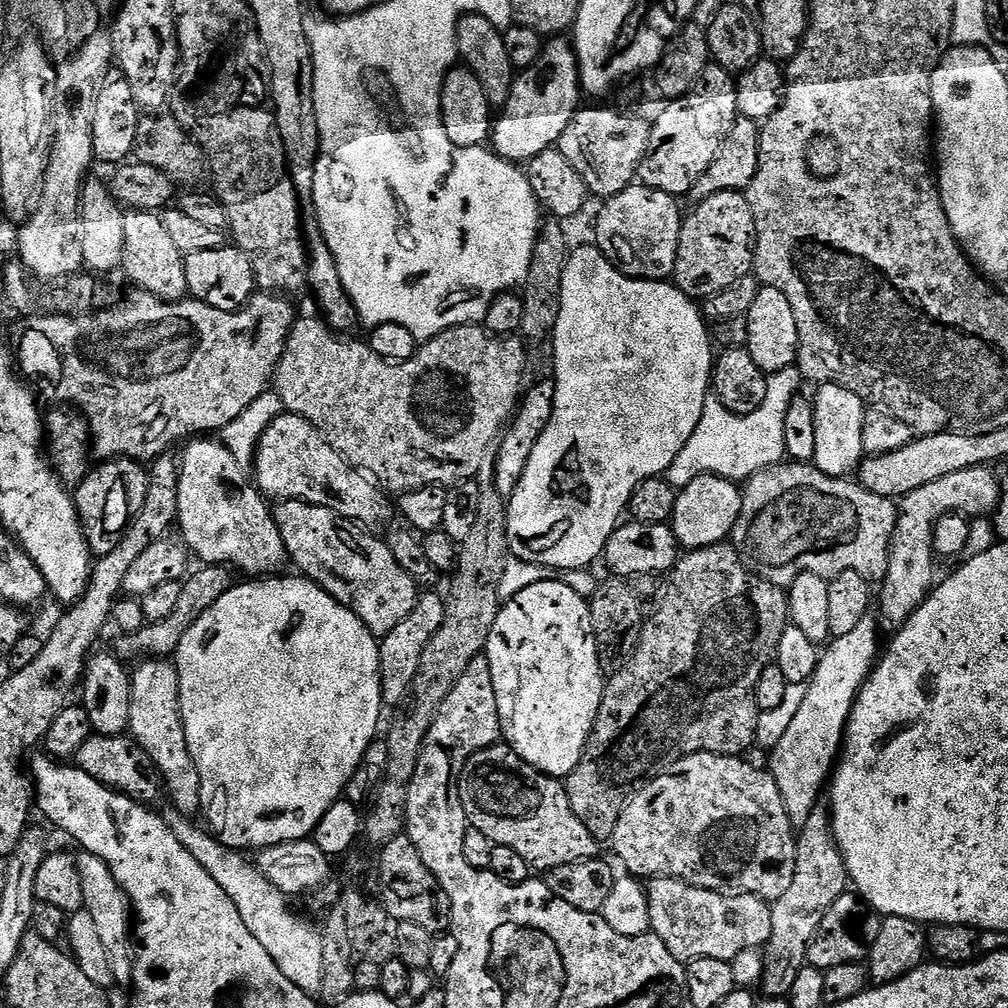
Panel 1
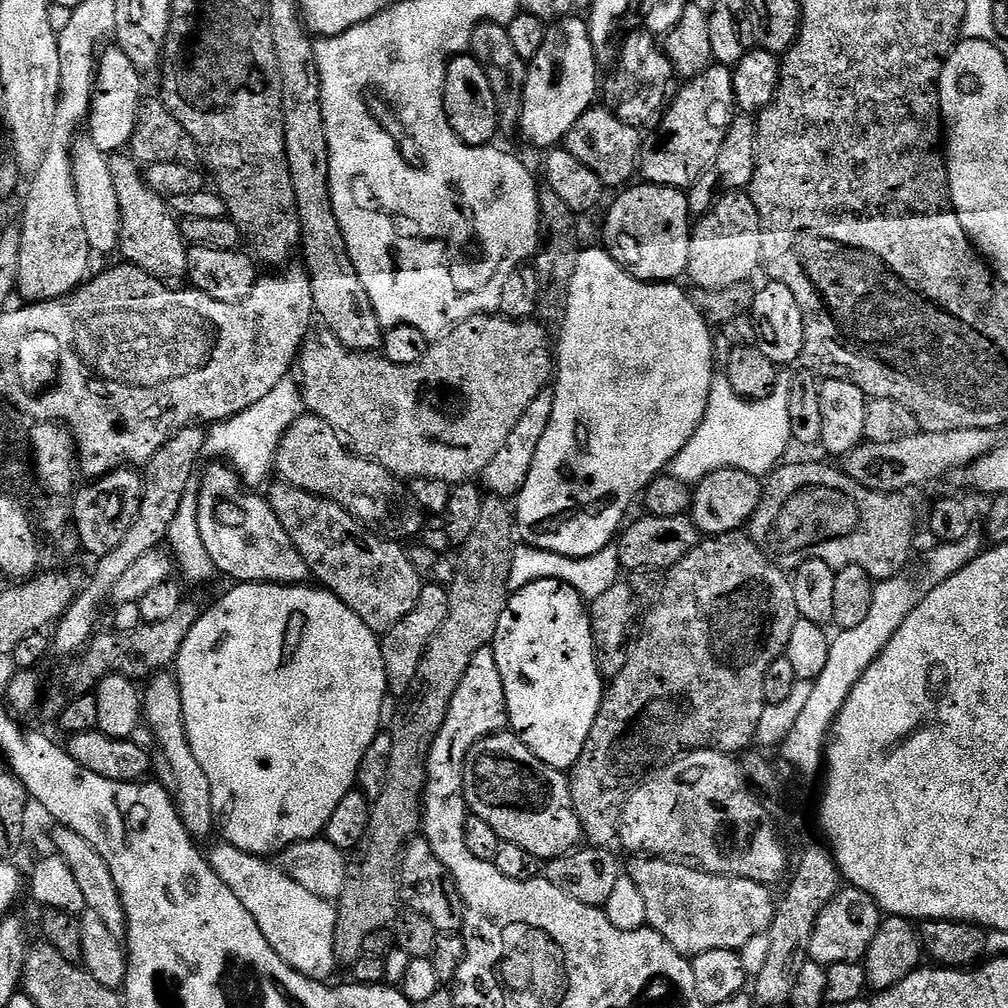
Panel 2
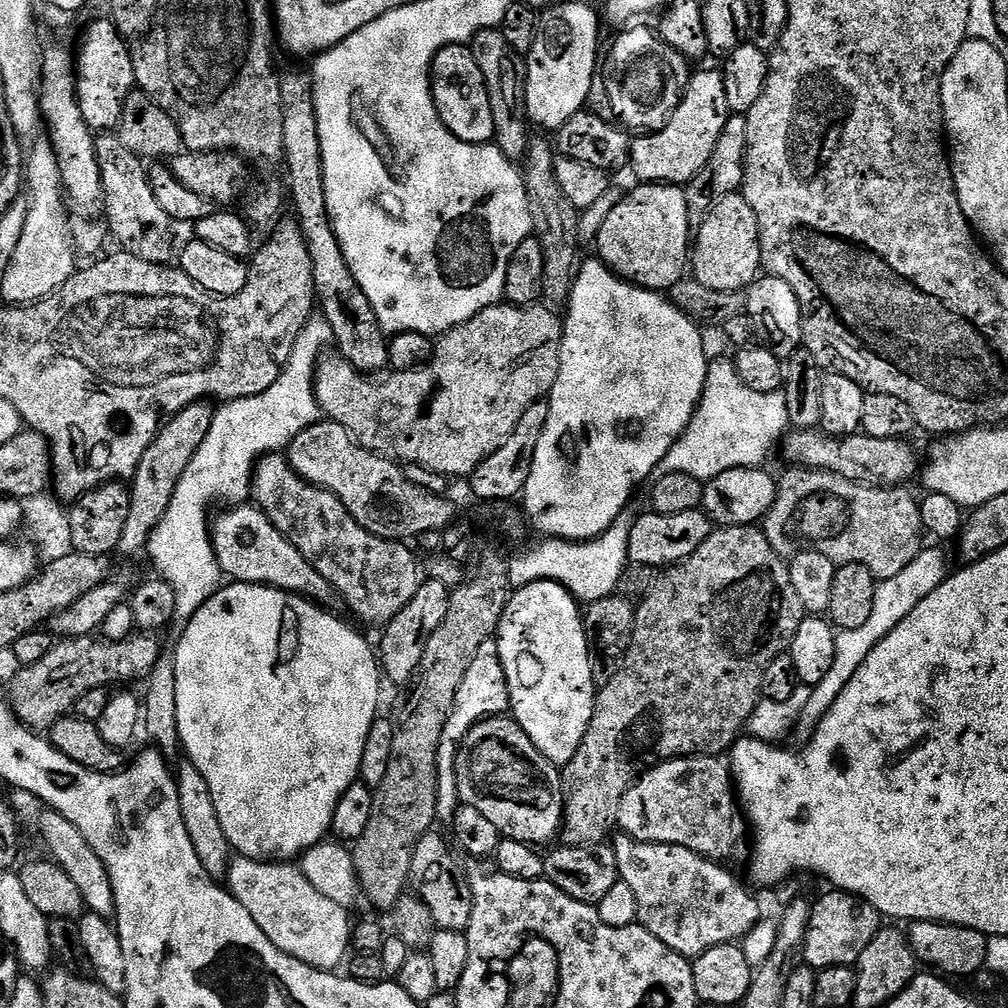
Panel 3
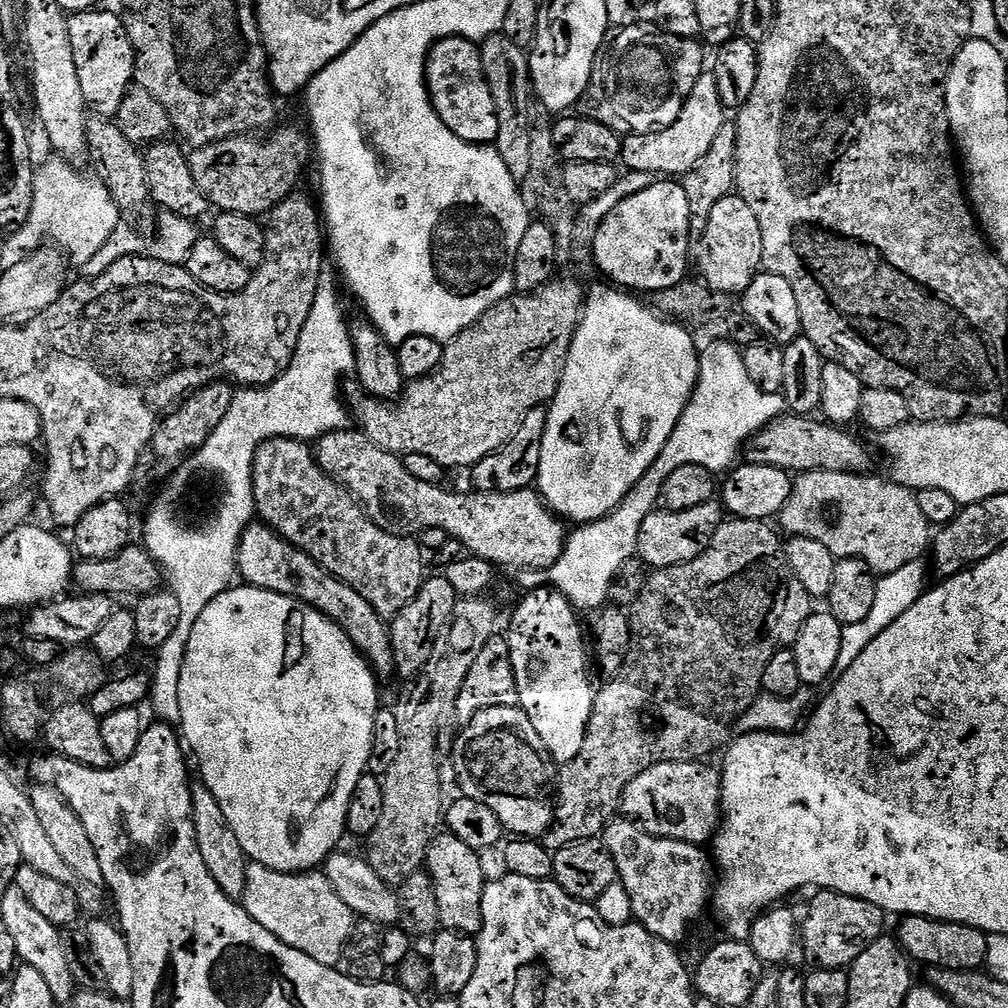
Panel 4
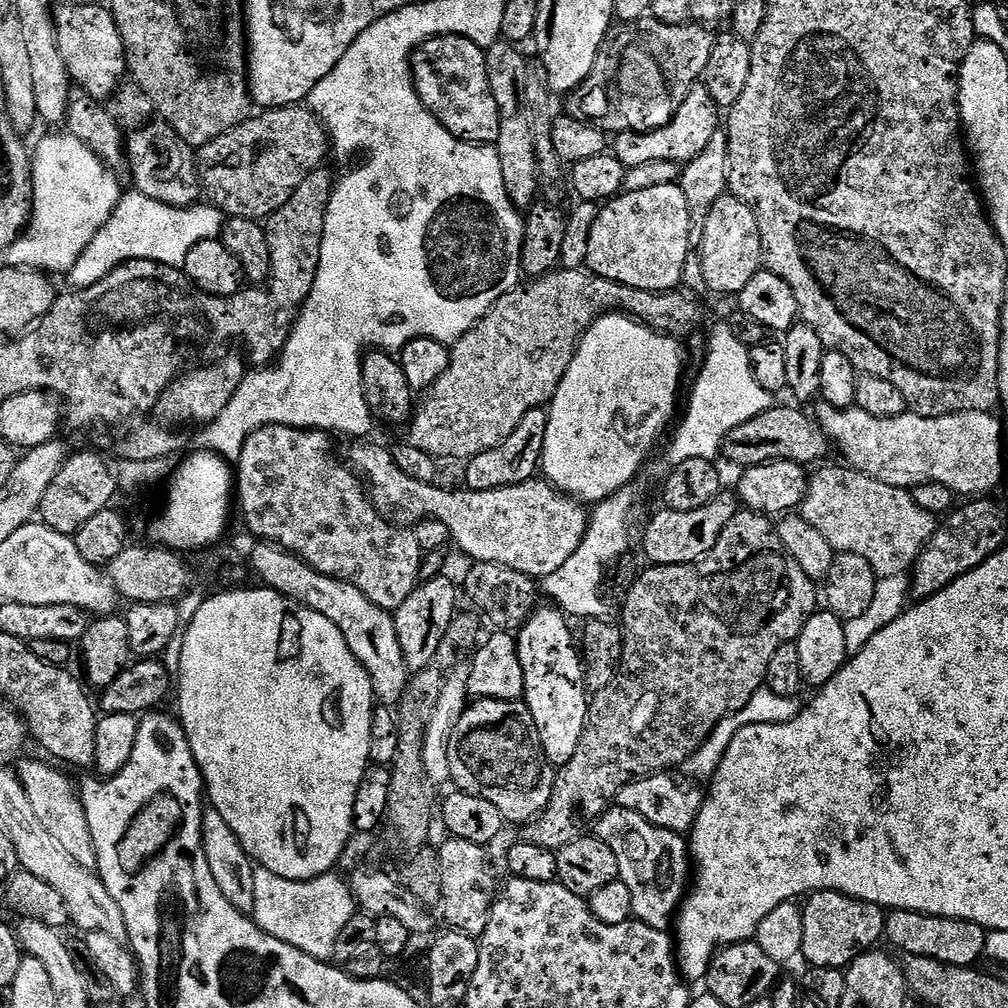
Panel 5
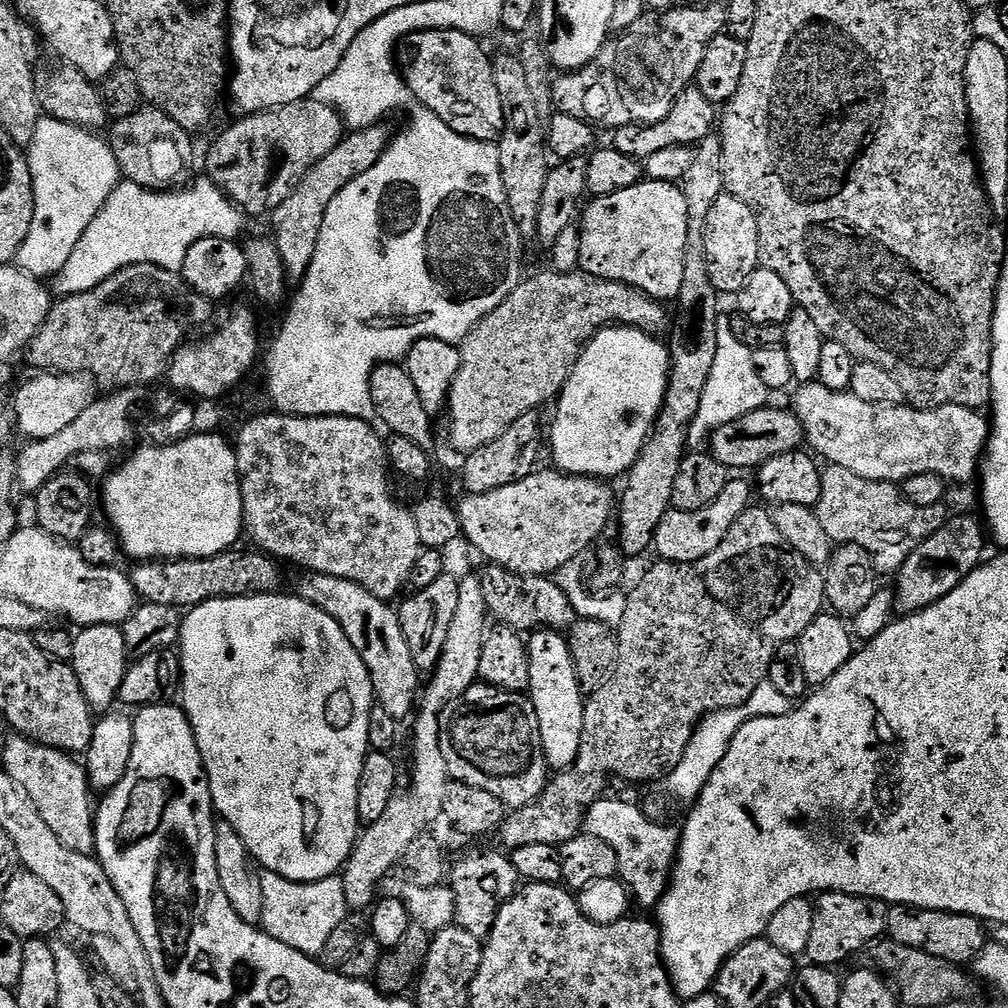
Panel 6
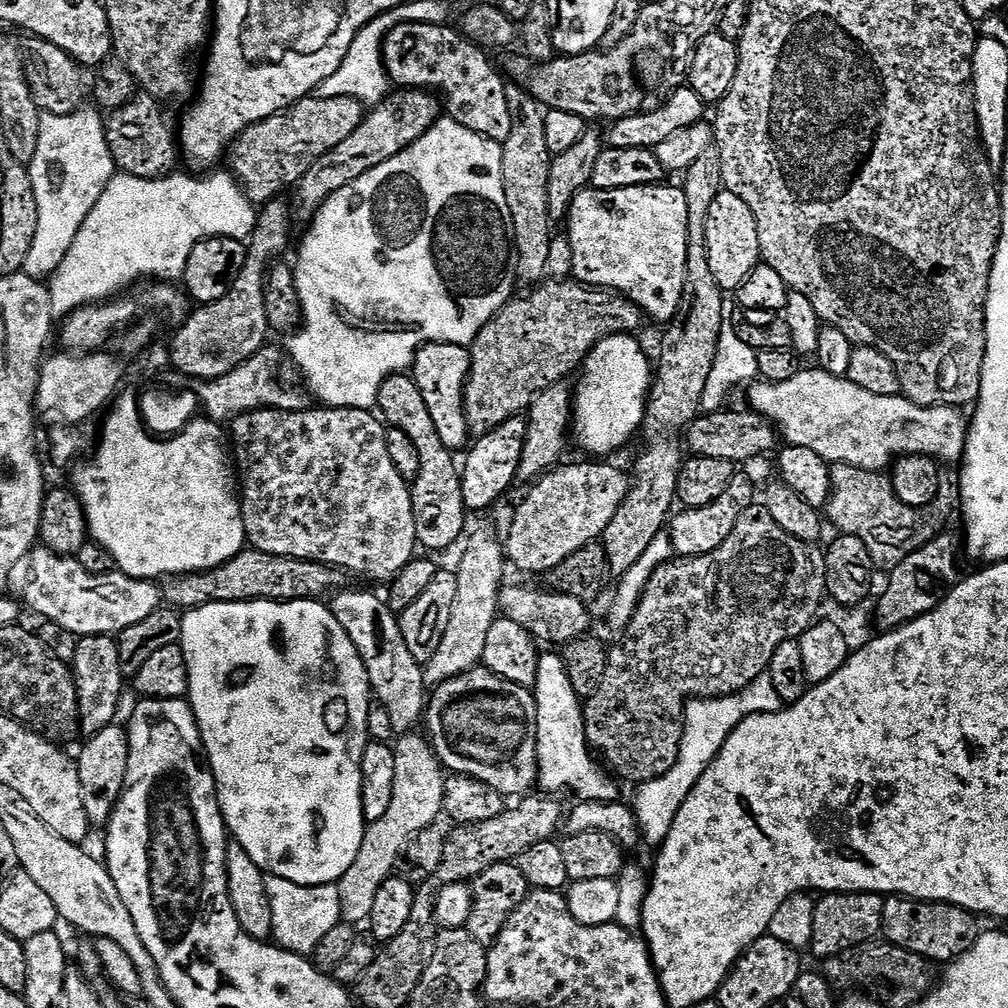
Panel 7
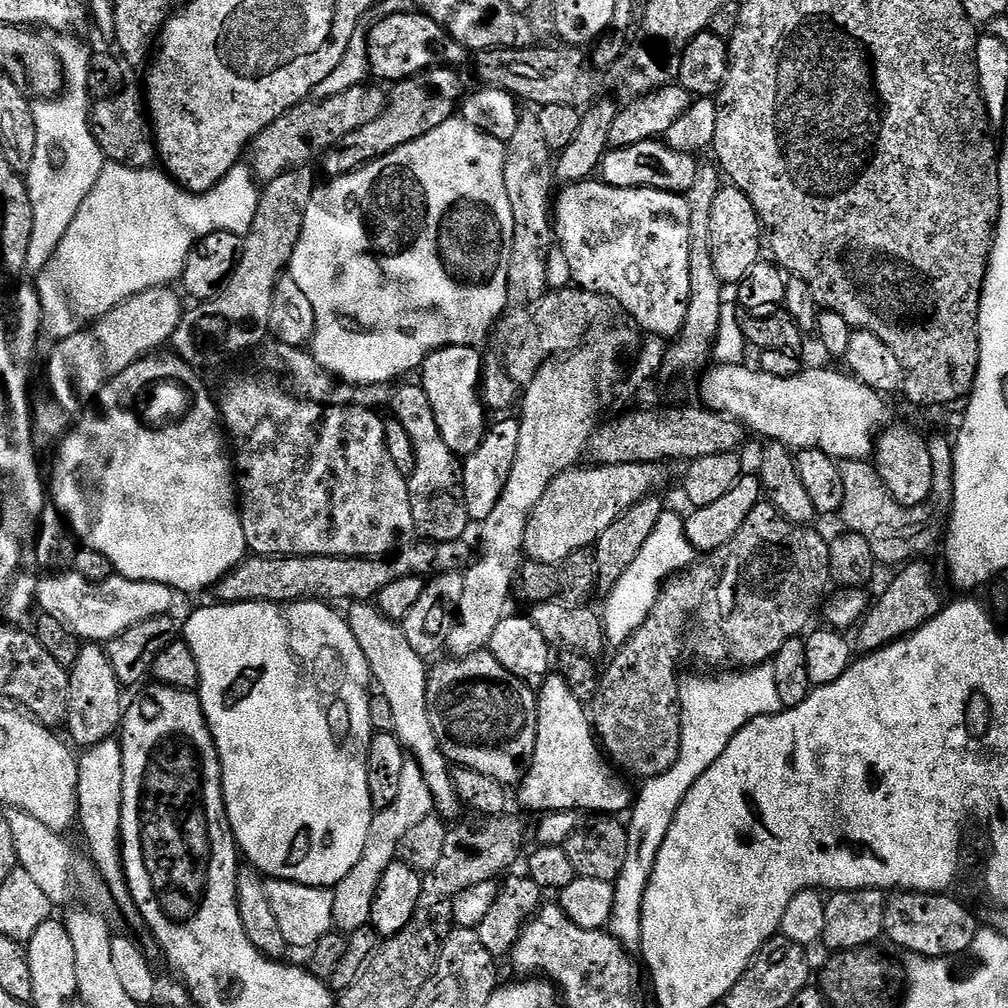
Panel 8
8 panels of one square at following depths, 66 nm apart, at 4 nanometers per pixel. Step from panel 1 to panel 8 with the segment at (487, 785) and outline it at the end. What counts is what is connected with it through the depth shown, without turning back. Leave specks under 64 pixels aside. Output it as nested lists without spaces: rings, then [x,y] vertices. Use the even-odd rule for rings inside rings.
[[[487,650],[471,652],[469,656],[451,662],[453,664],[431,665],[426,690],[430,726],[434,726],[444,756],[453,765],[478,770],[505,786],[519,785],[524,779],[525,764],[531,761],[536,745],[537,693],[529,684],[510,674],[510,670],[506,670],[506,666],[502,666],[502,662]]]

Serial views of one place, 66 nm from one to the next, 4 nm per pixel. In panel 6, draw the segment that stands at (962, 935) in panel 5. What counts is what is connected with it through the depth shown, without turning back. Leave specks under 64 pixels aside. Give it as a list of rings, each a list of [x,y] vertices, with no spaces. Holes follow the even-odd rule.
[[[894,904],[888,910],[887,939],[902,942],[902,946],[914,946],[914,950],[926,950],[934,958],[946,958],[946,962],[968,966],[984,949],[985,925],[973,916],[957,912],[939,912],[925,908],[912,908],[908,904]]]

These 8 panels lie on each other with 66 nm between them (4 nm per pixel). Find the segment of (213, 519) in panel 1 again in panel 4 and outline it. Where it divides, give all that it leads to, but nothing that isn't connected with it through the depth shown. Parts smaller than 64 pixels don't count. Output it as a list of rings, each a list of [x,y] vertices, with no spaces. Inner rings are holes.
[[[263,522],[249,524],[240,535],[236,550],[236,566],[238,576],[245,585],[262,590],[277,592],[309,604],[336,623],[341,630],[354,642],[361,656],[368,661],[377,677],[392,676],[396,671],[392,634],[385,617],[380,616],[368,602],[346,582],[334,578],[314,558],[310,558],[293,544],[287,544],[277,532],[272,531]],[[244,579],[244,580],[243,580]]]

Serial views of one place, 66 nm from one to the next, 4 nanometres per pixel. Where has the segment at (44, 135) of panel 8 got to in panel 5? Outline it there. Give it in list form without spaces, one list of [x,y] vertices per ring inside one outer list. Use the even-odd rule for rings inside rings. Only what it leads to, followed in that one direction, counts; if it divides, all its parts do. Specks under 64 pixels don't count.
[[[71,134],[63,135],[44,136],[37,142],[36,148],[34,144],[34,151],[30,156],[32,162],[32,217],[28,220],[28,227],[25,228],[24,233],[9,248],[3,249],[3,263],[9,268],[35,268],[36,271],[45,274],[53,274],[52,272],[60,272],[60,274],[68,273],[74,266],[74,262],[78,262],[78,258],[82,256],[82,250],[86,250],[86,246],[90,244],[94,238],[94,234],[108,221],[109,217],[112,216],[112,211],[118,206],[122,195],[122,187],[120,188],[119,182],[116,181],[117,173],[105,166],[98,158],[98,154],[94,154],[94,150],[90,150],[90,146],[86,146],[78,137]]]

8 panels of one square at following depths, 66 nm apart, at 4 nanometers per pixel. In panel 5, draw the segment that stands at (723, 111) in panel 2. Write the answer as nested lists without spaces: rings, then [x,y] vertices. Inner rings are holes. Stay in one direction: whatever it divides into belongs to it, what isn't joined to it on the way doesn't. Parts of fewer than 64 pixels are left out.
[[[693,86],[685,91],[680,108],[672,115],[666,126],[655,128],[652,132],[618,132],[610,144],[611,155],[622,162],[625,169],[642,166],[646,162],[674,162],[685,165],[689,160],[698,158],[706,146],[710,146],[710,138],[721,131],[722,109],[710,98],[710,94],[702,86]]]

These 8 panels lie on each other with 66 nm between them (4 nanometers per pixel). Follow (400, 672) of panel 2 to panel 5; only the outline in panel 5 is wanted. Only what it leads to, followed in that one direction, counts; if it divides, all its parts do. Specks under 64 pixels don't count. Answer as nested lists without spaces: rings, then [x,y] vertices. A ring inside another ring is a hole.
[[[441,574],[433,580],[425,580],[417,584],[416,588],[402,602],[402,606],[396,609],[396,629],[398,630],[398,642],[402,646],[402,654],[406,658],[406,666],[409,673],[421,672],[423,668],[432,667],[432,659],[438,654],[438,646],[442,646],[442,638],[446,630],[452,625],[452,621],[458,615],[456,609],[456,592],[458,596],[458,584]]]

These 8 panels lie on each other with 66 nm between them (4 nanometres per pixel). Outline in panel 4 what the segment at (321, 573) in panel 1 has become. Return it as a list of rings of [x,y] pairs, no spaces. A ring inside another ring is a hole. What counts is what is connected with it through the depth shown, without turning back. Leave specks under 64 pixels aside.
[[[288,436],[264,440],[252,459],[252,490],[257,517],[277,532],[287,544],[302,550],[318,566],[325,568],[334,578],[346,582],[380,616],[391,618],[399,614],[418,594],[426,579],[424,556],[419,543],[407,536],[386,534],[364,513],[364,508],[340,483],[321,470],[313,449],[303,440],[292,440]]]

